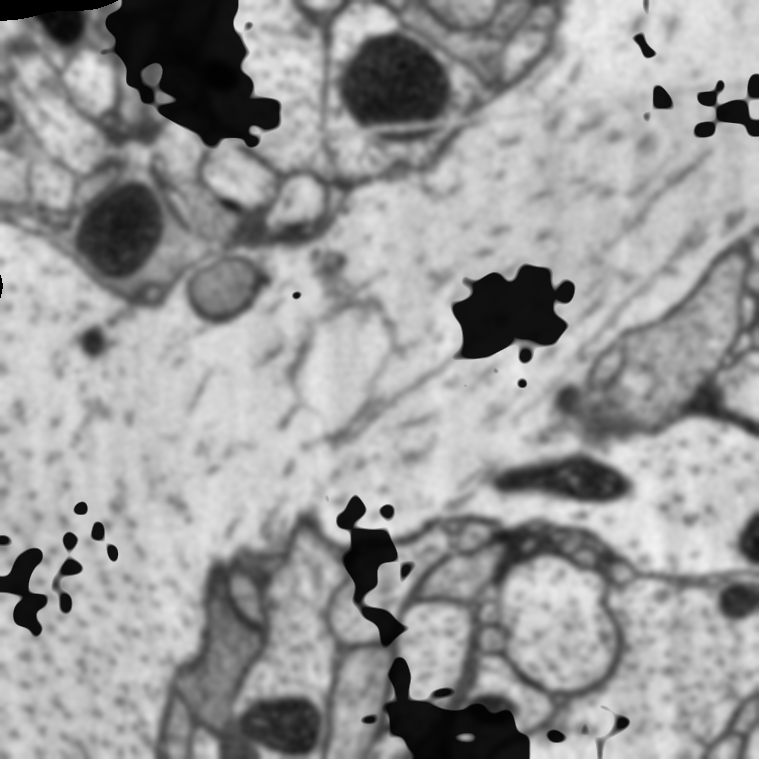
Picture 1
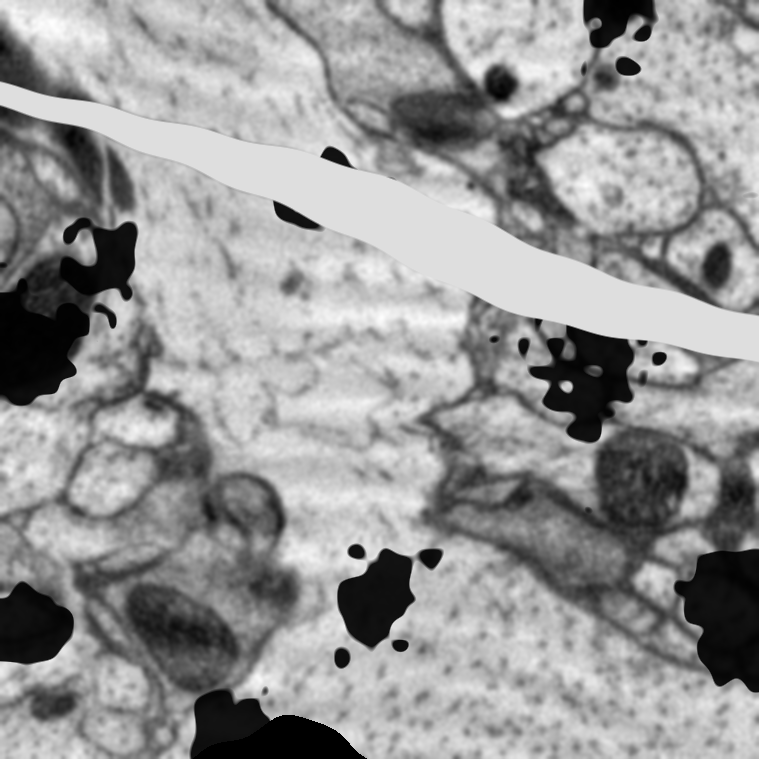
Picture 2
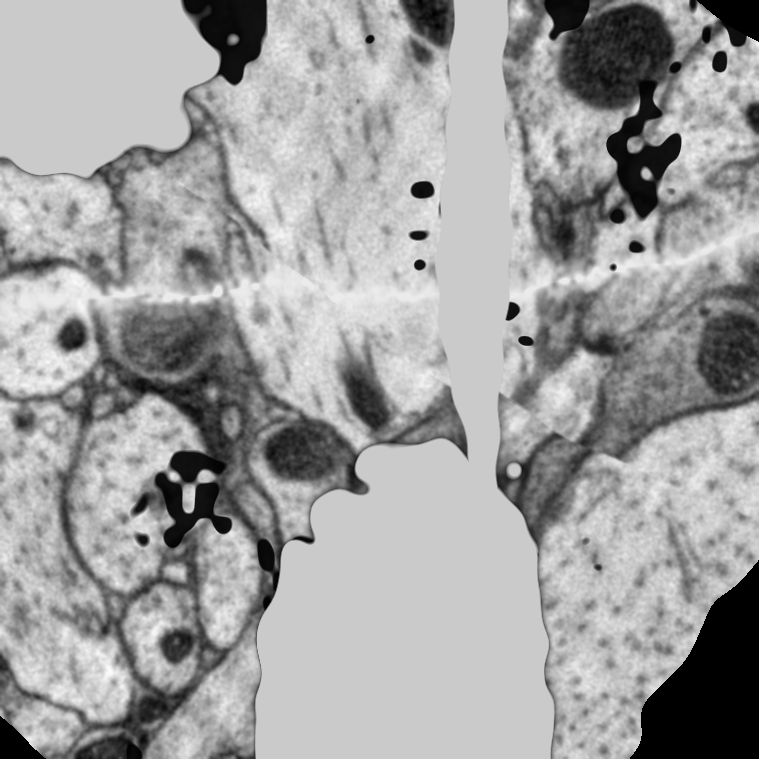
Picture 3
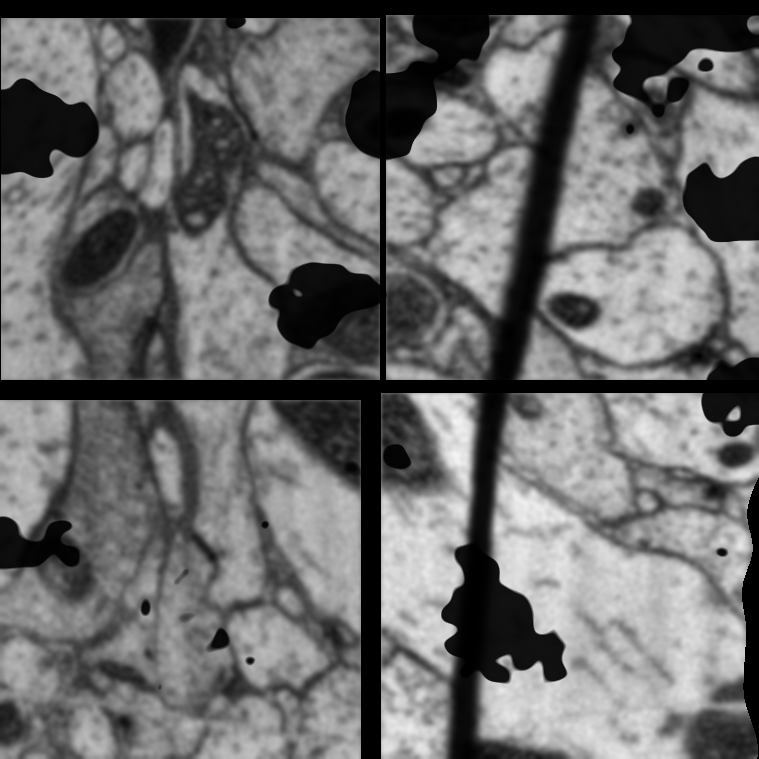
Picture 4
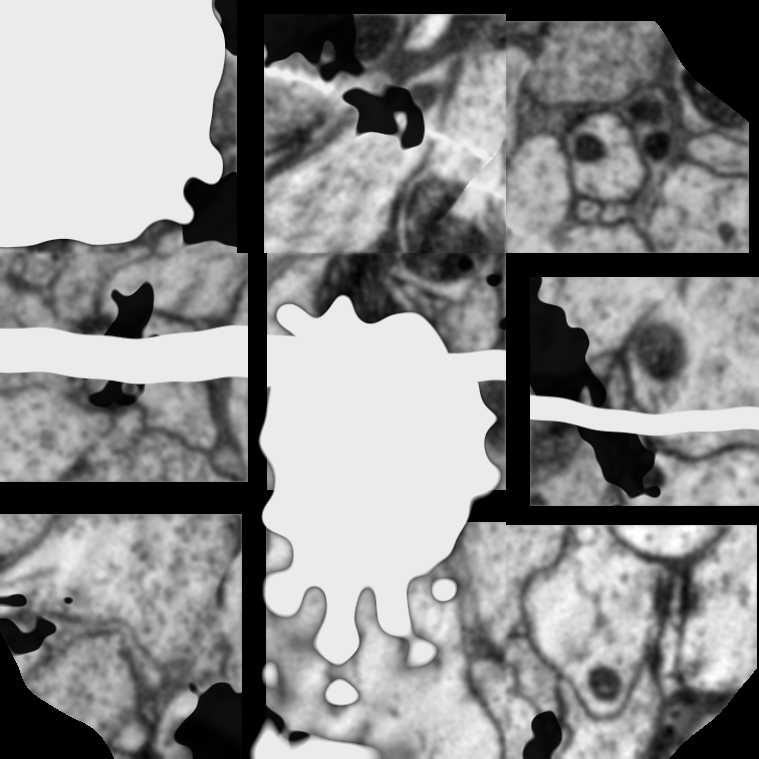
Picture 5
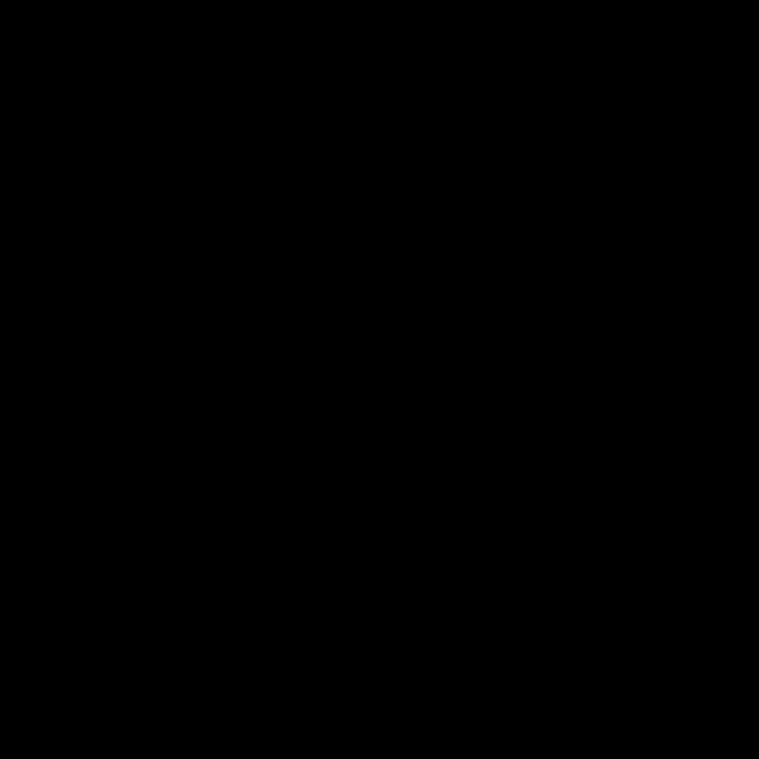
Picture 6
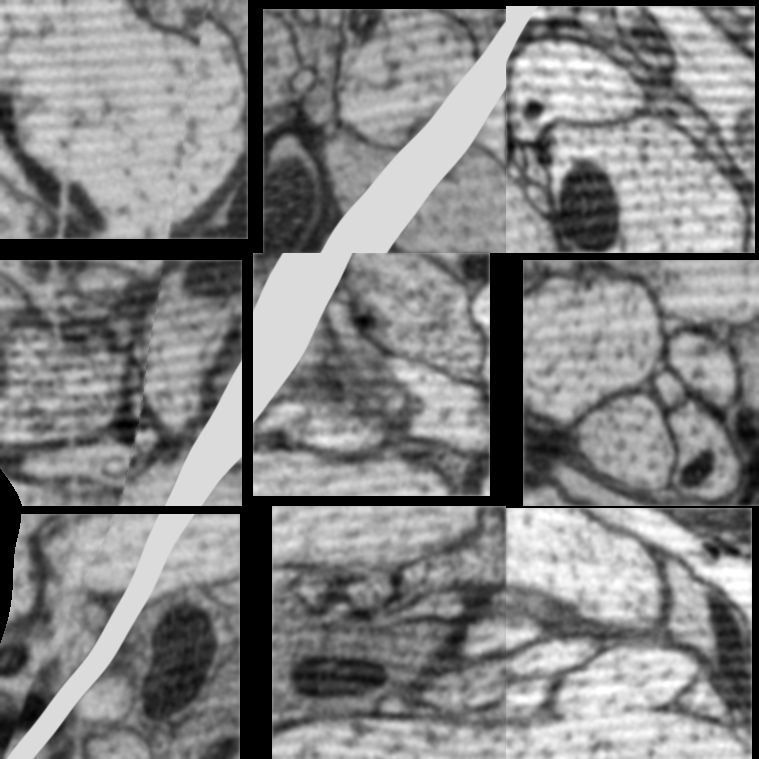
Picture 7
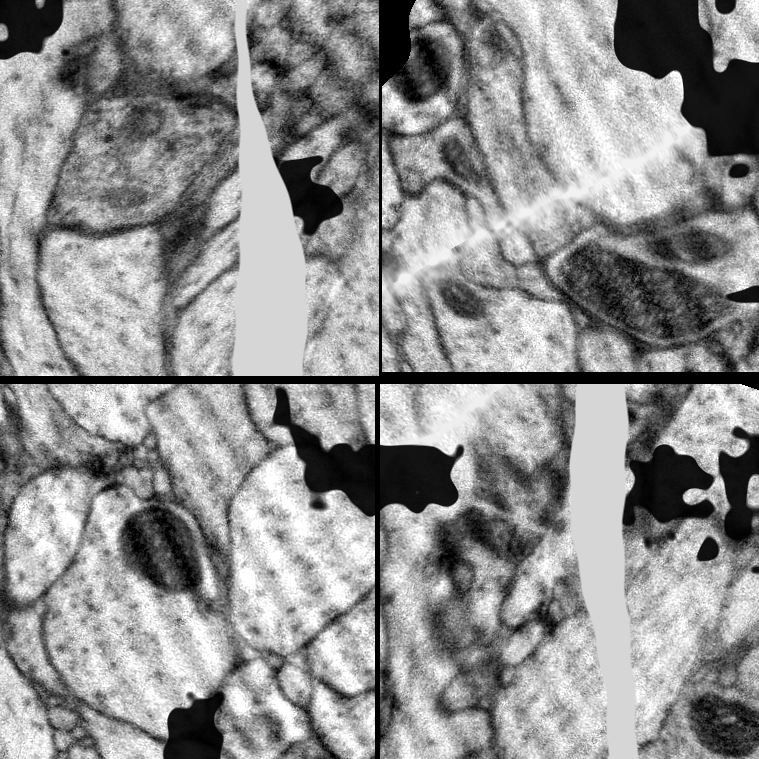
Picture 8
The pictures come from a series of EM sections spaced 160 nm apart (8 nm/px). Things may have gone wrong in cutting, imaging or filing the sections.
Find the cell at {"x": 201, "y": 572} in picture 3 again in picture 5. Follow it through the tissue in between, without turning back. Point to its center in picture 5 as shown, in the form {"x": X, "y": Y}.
{"x": 534, "y": 199}

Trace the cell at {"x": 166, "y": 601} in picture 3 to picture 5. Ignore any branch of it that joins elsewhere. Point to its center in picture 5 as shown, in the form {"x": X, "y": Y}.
{"x": 607, "y": 167}

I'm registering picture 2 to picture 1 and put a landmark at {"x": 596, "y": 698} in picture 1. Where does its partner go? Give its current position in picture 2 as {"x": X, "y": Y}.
{"x": 715, "y": 141}

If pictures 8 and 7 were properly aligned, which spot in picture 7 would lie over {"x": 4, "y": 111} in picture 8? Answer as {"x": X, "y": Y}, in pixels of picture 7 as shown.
{"x": 422, "y": 388}

